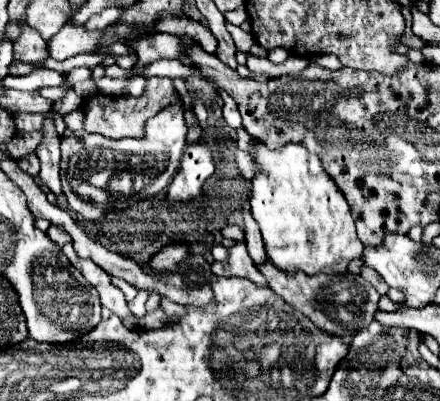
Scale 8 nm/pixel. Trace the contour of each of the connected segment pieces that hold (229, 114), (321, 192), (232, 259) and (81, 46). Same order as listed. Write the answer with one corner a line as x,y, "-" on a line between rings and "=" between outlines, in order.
208,80
218,92
220,92
220,96
222,96
222,100
224,100
224,120
228,122
228,126
234,126
234,128
240,128
242,126
242,122
240,122
240,112
238,112
238,108
236,108
236,102
216,84
216,82
212,82
212,80
=
256,142
250,154
260,166
260,172
252,178
250,206
260,226
268,260
286,274
346,274
348,264
362,256
364,244
356,236
344,194
324,172
320,158
298,144
268,150
=
238,242
236,246
230,248
230,256
226,262
214,262
212,272
216,276
242,276
258,286
264,286
264,288
268,286
266,278
260,274
260,270
254,266
252,258
248,256
244,242
=
64,26
56,38
50,38
46,42
46,50
56,60
66,60
82,52
92,52
96,48
96,38
100,38
100,30
88,32
84,28
72,28

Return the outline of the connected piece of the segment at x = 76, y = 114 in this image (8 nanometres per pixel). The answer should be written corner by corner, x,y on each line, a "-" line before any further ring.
74,110
74,112
70,112
70,114
66,114
64,116
64,124
70,128
70,130
74,130
74,132
80,132
84,126
84,114
80,114
80,110

